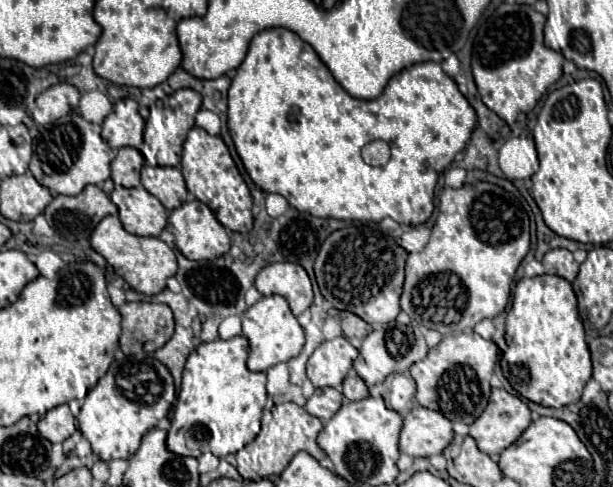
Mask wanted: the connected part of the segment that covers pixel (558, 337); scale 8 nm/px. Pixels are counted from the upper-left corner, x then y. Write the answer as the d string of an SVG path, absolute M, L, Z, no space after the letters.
M557 275L519 279L513 295L511 309L507 313L507 335L509 349L503 353L501 369L509 379L511 387L525 399L543 407L565 407L581 399L585 383L591 379L591 357L585 341L585 329L577 311L577 297L569 281Z

